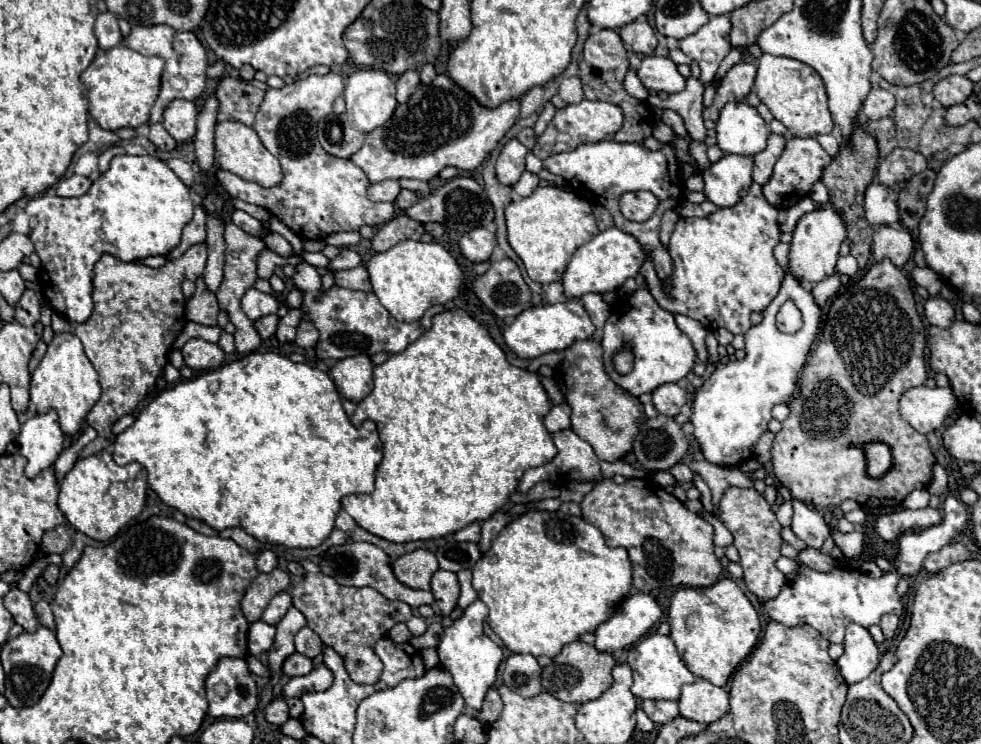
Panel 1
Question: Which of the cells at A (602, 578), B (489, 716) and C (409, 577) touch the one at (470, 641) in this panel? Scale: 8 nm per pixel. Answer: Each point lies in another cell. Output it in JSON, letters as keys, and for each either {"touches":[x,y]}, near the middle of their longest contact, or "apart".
{"A":{"touches":[486,606]},"B":{"touches":[484,697]},"C":"apart"}

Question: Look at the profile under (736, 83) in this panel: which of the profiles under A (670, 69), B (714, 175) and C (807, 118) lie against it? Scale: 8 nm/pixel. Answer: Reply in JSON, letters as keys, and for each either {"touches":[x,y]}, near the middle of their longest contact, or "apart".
{"A":"apart","B":"apart","C":{"touches":[755,72]}}

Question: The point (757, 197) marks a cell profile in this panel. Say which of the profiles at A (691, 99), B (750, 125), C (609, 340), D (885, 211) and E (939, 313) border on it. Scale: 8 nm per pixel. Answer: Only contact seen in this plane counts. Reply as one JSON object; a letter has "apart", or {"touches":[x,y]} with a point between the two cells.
{"A":"apart","B":"apart","C":{"touches":[657,302]},"D":"apart","E":"apart"}

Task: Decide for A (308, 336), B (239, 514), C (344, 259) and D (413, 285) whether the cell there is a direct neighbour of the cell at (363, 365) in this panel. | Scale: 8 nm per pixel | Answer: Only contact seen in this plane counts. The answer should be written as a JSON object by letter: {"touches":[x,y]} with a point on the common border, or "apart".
{"A":"apart","B":{"touches":[335,385]},"C":"apart","D":"apart"}

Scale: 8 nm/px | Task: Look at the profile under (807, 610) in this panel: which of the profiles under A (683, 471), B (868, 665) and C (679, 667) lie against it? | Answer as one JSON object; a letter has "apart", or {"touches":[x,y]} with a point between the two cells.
{"A":"apart","B":{"touches":[848,625]},"C":"apart"}

